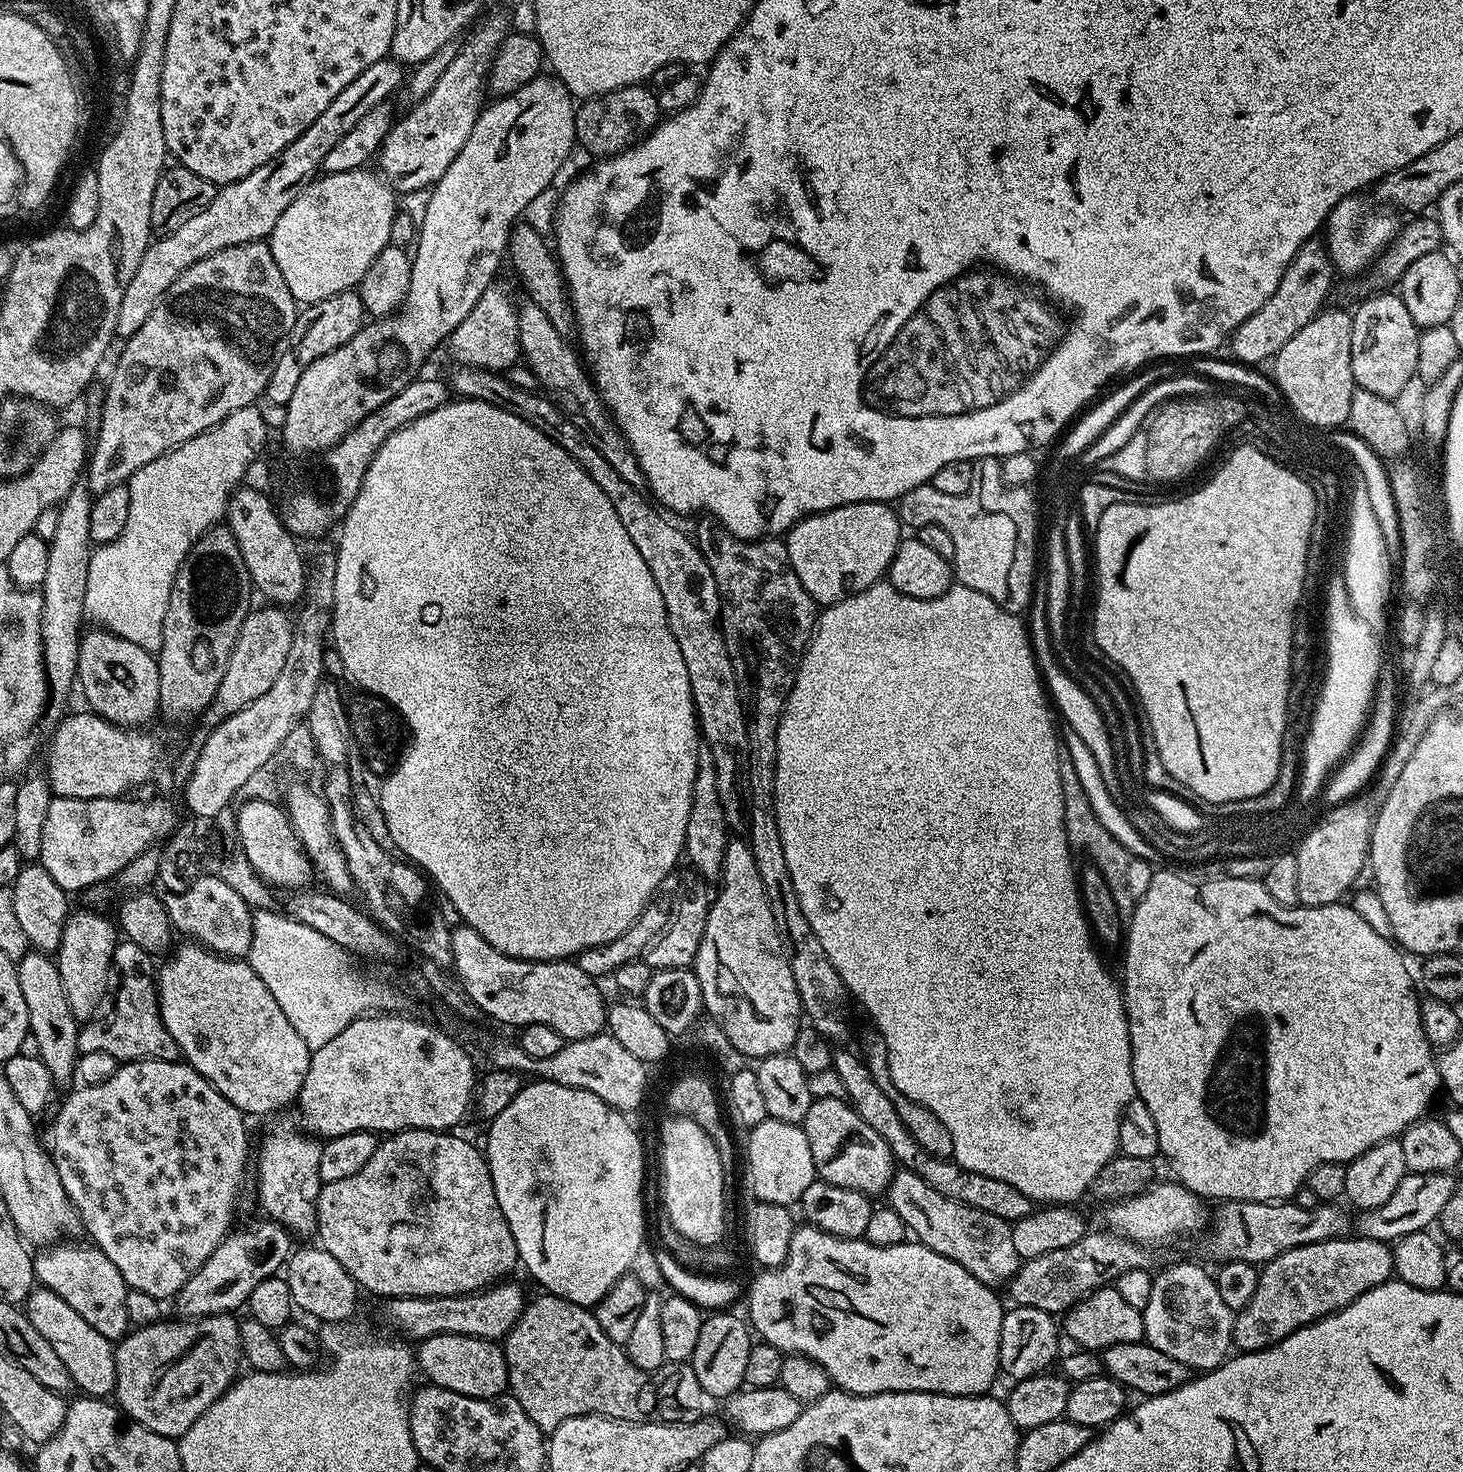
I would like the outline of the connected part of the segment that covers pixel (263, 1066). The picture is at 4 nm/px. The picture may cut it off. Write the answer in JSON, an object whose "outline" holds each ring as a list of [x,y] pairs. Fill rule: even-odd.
{"outline":[[[197,942],[184,943],[186,944],[182,945],[181,948],[173,947],[171,949],[171,952],[173,951],[172,957],[161,968],[159,965],[156,976],[156,999],[160,1001],[160,1017],[170,1034],[170,1038],[174,1038],[174,1042],[179,1046],[181,1057],[191,1064],[194,1071],[207,1078],[237,1110],[249,1117],[264,1116],[267,1112],[276,1112],[279,1108],[286,1107],[291,1100],[293,1103],[299,1097],[304,1085],[304,1079],[312,1061],[312,1052],[306,1046],[306,1042],[302,1042],[298,1030],[294,1030],[294,1026],[290,1026],[290,1018],[286,1018],[286,1014],[282,1014],[282,1006],[278,1006],[278,1002],[274,1002],[274,994],[270,994],[270,990],[266,990],[266,982],[262,982],[262,978],[258,978],[258,974],[254,974],[247,959],[220,956]]]}

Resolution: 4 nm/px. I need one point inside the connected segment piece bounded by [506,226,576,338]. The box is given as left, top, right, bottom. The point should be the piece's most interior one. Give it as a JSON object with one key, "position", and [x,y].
{"position":[533,259]}

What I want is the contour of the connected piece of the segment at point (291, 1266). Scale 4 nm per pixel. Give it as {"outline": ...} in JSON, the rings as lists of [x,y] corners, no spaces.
{"outline":[[[319,1246],[313,1248],[297,1247],[288,1257],[286,1279],[290,1286],[292,1303],[308,1316],[320,1320],[324,1324],[343,1324],[353,1319],[352,1311],[356,1308],[356,1292],[358,1285],[346,1274],[342,1262],[334,1258],[326,1249]]]}

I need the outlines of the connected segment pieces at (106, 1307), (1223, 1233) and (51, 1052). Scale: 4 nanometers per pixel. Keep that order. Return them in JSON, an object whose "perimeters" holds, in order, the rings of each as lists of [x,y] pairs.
{"perimeters":[[[[68,1242],[53,1243],[35,1253],[37,1281],[58,1294],[58,1298],[68,1303],[77,1314],[82,1314],[82,1318],[86,1318],[86,1322],[90,1322],[90,1326],[98,1330],[98,1334],[113,1342],[119,1341],[130,1328],[126,1314],[126,1294],[129,1289],[127,1282],[122,1274],[118,1274],[118,1266],[114,1266],[114,1262],[110,1262],[110,1258],[106,1258],[100,1248],[88,1242],[64,1243]]],[[[1226,1200],[1215,1209],[1214,1224],[1216,1229],[1212,1232],[1212,1244],[1221,1257],[1221,1261],[1245,1260],[1257,1266],[1263,1266],[1276,1256],[1280,1256],[1286,1250],[1294,1250],[1298,1246],[1306,1246],[1323,1240],[1344,1238],[1350,1232],[1350,1220],[1340,1213],[1341,1205],[1336,1202],[1321,1202],[1314,1210],[1302,1210],[1302,1206],[1291,1202],[1246,1202],[1245,1200]]],[[[29,950],[18,961],[16,973],[26,998],[26,1010],[30,1014],[28,1031],[31,1043],[36,1043],[35,1055],[50,1072],[53,1085],[68,1084],[76,1072],[78,1021],[70,1014],[70,1006],[66,1006],[66,990],[62,990],[62,978],[58,974],[56,961],[51,955]]]]}

